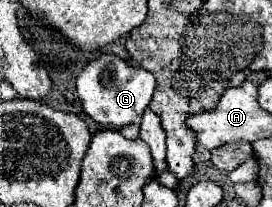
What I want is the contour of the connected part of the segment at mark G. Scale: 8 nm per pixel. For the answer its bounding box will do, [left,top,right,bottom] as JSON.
[77,54,155,130]

